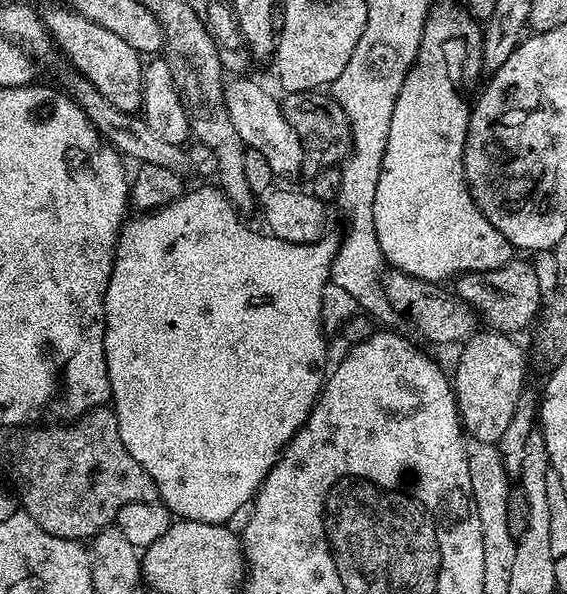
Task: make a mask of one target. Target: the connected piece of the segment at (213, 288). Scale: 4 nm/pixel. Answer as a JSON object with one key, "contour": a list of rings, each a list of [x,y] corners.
{"contour":[[[214,185],[212,187],[203,186],[200,190],[188,189],[182,198],[176,198],[168,206],[164,206],[162,210],[143,212],[135,217],[139,218],[133,219],[134,217],[132,217],[130,220],[124,221],[123,229],[119,232],[119,242],[115,245],[115,263],[111,269],[107,291],[103,297],[103,351],[105,352],[105,360],[107,361],[109,384],[111,385],[109,402],[117,416],[117,428],[121,428],[121,440],[125,443],[125,448],[129,452],[129,456],[133,456],[133,460],[137,460],[137,464],[141,464],[141,468],[145,468],[145,472],[149,472],[149,476],[153,476],[153,484],[157,484],[157,492],[159,493],[160,499],[163,505],[171,511],[172,515],[176,519],[189,522],[217,522],[227,524],[232,521],[230,518],[243,505],[244,509],[254,499],[255,495],[258,494],[259,488],[265,480],[265,476],[271,471],[271,467],[275,465],[276,460],[279,459],[279,455],[283,453],[283,449],[291,441],[291,437],[302,428],[306,423],[307,417],[311,415],[311,410],[319,398],[319,391],[323,388],[325,381],[323,361],[327,358],[327,342],[323,339],[325,327],[323,325],[323,317],[321,316],[321,292],[325,288],[325,284],[331,281],[331,265],[339,251],[340,239],[338,237],[330,238],[330,236],[324,236],[315,242],[293,244],[292,242],[286,242],[275,237],[270,232],[258,234],[257,231],[250,230],[245,223],[239,222],[239,218],[241,218],[240,211],[236,210],[231,205],[231,201],[227,199],[226,194]]]}

